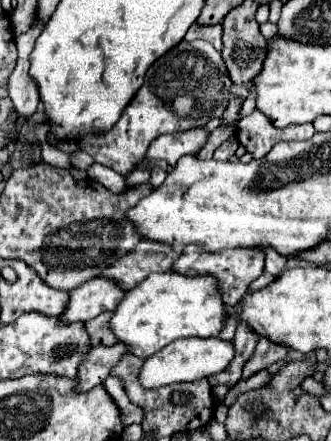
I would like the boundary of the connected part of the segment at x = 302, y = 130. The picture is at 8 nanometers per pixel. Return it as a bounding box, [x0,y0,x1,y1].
[238,110,312,158]

